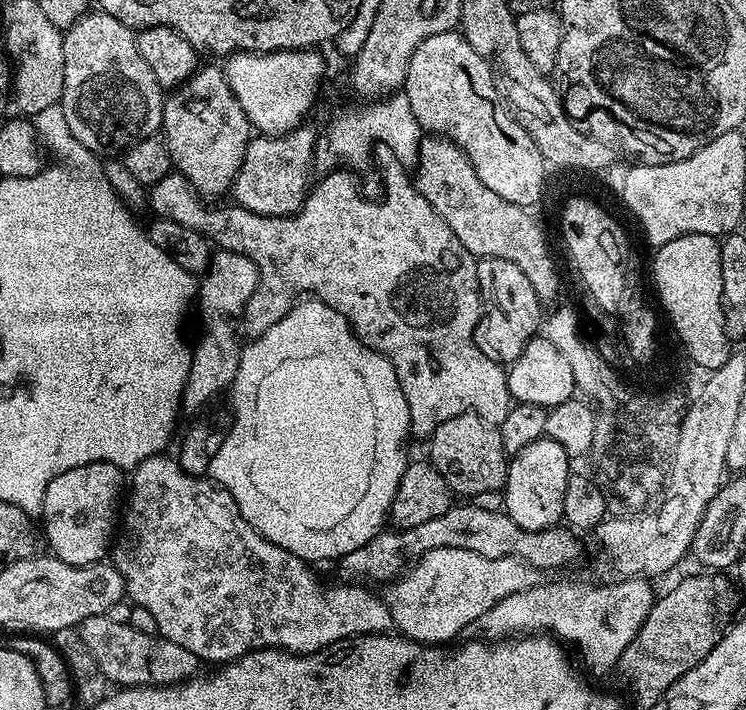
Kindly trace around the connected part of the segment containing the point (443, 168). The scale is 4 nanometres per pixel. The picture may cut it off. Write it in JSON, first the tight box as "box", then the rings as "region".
{"box":[414,134,560,306],"region":[[[428,134],[421,139],[420,157],[416,159],[414,171],[418,194],[422,194],[422,198],[434,206],[442,222],[458,234],[458,242],[477,258],[493,256],[514,262],[514,266],[530,278],[530,286],[534,286],[534,294],[538,294],[541,305],[548,306],[560,288],[560,276],[548,253],[548,240],[539,222],[531,216],[533,213],[522,206],[514,206],[514,202],[506,202],[506,198],[498,198],[498,194],[478,178],[468,155],[445,137]]]}

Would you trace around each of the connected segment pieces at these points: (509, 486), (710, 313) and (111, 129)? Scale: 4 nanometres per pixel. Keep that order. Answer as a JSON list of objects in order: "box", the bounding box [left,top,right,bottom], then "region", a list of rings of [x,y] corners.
[{"box":[502,438,570,532],"region":[[[547,438],[530,442],[509,459],[508,477],[502,489],[502,508],[511,520],[522,526],[522,530],[537,532],[540,529],[555,528],[561,523],[566,482],[570,475],[568,463],[570,457],[567,450],[558,446],[558,442]]]},{"box":[652,234,730,370],"region":[[[686,234],[682,238],[674,238],[674,242],[666,242],[655,249],[656,257],[652,260],[652,280],[656,283],[656,292],[660,295],[660,304],[668,311],[668,316],[672,319],[672,328],[676,331],[678,339],[684,343],[684,348],[688,351],[688,356],[700,368],[715,370],[721,368],[728,361],[730,349],[730,337],[728,331],[724,328],[724,311],[722,310],[722,254],[720,253],[720,240],[710,234]]]},{"box":[59,10,164,154],"region":[[[90,10],[64,32],[63,92],[59,106],[74,138],[95,154],[127,149],[144,137],[157,135],[164,121],[164,89],[138,51],[135,31],[113,15]]]}]

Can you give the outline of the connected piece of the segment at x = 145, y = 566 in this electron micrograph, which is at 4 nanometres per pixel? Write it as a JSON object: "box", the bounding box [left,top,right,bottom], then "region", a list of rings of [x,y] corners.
{"box":[110,454,393,666],"region":[[[159,454],[147,457],[145,460],[131,469],[132,476],[132,505],[125,507],[122,512],[122,528],[124,533],[115,537],[110,548],[110,562],[122,574],[124,579],[124,591],[127,599],[135,606],[146,606],[150,614],[158,622],[158,633],[166,637],[170,642],[178,642],[178,646],[186,646],[190,654],[197,656],[202,662],[213,660],[213,665],[219,666],[225,662],[237,660],[239,656],[245,656],[247,652],[262,650],[263,648],[283,648],[286,652],[303,654],[305,652],[320,652],[323,648],[331,648],[353,636],[374,636],[384,634],[393,627],[390,610],[384,605],[383,599],[376,596],[375,591],[361,586],[359,583],[339,582],[340,584],[323,584],[312,573],[313,565],[307,560],[290,554],[290,550],[284,550],[282,546],[274,546],[238,510],[238,502],[227,490],[211,478],[204,476],[191,476],[182,470],[179,459],[168,457],[168,454]]]}

